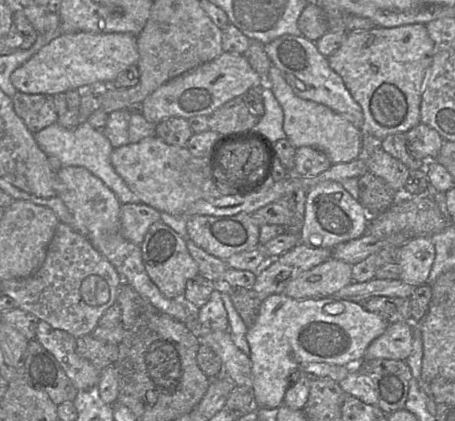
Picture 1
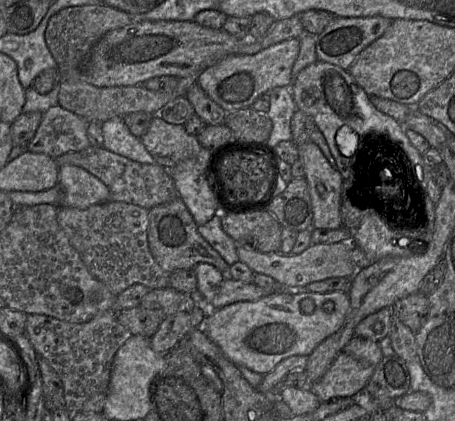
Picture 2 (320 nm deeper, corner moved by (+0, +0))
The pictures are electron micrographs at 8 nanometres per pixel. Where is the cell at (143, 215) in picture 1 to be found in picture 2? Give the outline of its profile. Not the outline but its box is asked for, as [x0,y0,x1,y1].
[57,201,169,296]

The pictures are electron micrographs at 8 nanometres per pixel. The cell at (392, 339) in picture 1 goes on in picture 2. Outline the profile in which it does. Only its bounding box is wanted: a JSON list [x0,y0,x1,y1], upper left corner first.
[308,336,383,402]

